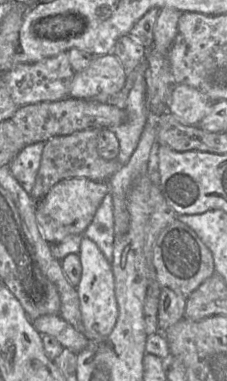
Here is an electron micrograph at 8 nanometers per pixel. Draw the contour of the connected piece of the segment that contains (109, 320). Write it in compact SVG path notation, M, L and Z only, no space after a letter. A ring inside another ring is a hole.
M82 237L77 255L82 266L81 278L75 286L81 317L81 330L89 339L104 338L113 331L118 318L118 304L111 262L100 248L87 237Z

